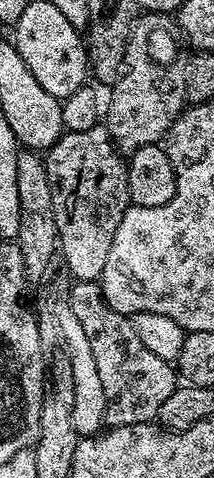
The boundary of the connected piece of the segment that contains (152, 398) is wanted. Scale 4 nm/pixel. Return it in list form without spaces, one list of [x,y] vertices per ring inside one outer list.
[[[80,281],[71,284],[68,289],[68,300],[72,307],[72,315],[84,326],[84,335],[92,343],[92,356],[96,359],[96,371],[100,371],[100,380],[104,387],[106,400],[106,425],[144,425],[153,422],[158,416],[160,407],[164,407],[164,399],[172,395],[176,388],[176,369],[171,362],[160,359],[160,355],[152,355],[144,343],[140,343],[140,335],[136,335],[133,320],[127,314],[108,307],[102,298],[102,286],[98,281]]]

